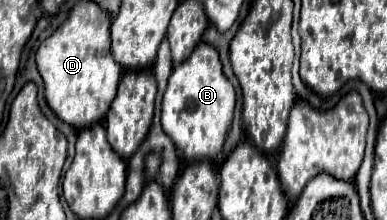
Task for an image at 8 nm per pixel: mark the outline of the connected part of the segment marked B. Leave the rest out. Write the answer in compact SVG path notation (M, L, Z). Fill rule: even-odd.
M201 41L197 49L193 49L189 61L183 61L173 69L163 95L161 123L165 133L171 137L179 159L215 159L223 151L223 143L231 129L233 109L235 89L223 75L219 53L213 45Z

